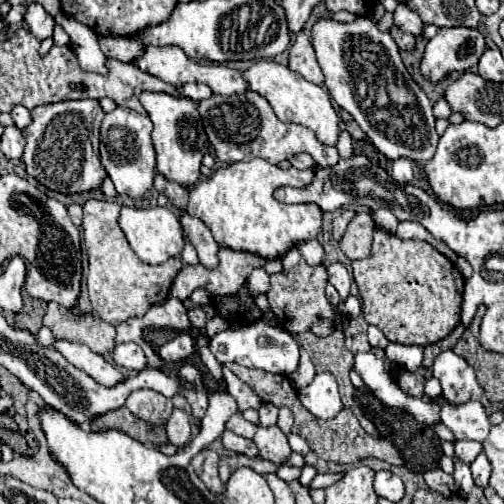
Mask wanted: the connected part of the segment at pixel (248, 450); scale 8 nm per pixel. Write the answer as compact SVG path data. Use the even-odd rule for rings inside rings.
M233 431L223 433L223 445L229 451L235 451L235 453L241 453L241 455L247 455L247 457L259 457L259 451L257 451L255 443L251 439L235 435Z

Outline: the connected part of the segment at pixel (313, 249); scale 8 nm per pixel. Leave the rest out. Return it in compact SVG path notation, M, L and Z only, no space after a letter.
M317 239L301 241L301 243L297 243L297 249L305 257L305 261L311 263L311 265L317 265L317 263L321 263L325 259L325 251L323 251L323 247L321 247L321 243Z

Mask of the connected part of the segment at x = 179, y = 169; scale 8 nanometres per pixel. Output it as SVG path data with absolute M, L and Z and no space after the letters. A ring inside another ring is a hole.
M141 93L141 105L145 107L149 119L153 121L153 147L157 153L157 171L171 181L181 183L183 187L193 185L199 179L199 167L203 155L209 151L209 141L203 129L203 121L199 115L199 103L185 95L169 95L169 93Z

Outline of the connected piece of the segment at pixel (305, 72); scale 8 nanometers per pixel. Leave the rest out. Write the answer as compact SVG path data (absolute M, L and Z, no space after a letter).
M305 33L297 35L295 45L289 51L289 69L295 73L301 73L307 81L311 81L315 85L323 85L323 71L317 63L311 41Z

